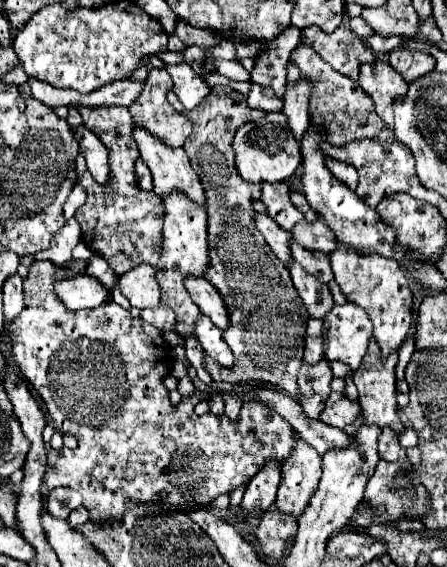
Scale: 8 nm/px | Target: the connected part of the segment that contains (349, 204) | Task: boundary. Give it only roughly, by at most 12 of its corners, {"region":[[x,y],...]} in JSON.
{"region":[[312,128],[302,186],[312,210],[358,252],[392,258],[394,232],[324,166]]}

